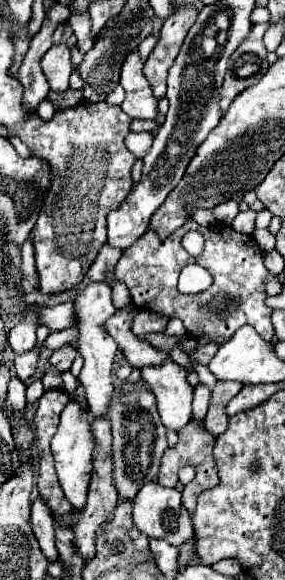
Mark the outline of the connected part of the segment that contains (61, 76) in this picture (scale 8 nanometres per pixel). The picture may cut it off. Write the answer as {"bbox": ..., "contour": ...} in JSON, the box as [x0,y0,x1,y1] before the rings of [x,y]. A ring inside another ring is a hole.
{"bbox":[41,34,73,92],"contour":[[[65,34],[65,38],[63,38],[61,44],[51,46],[45,52],[45,56],[41,58],[43,74],[45,74],[51,90],[57,90],[57,92],[63,92],[63,90],[69,88],[69,76],[73,72],[69,48],[67,48],[65,42],[67,42],[67,34]]]}

